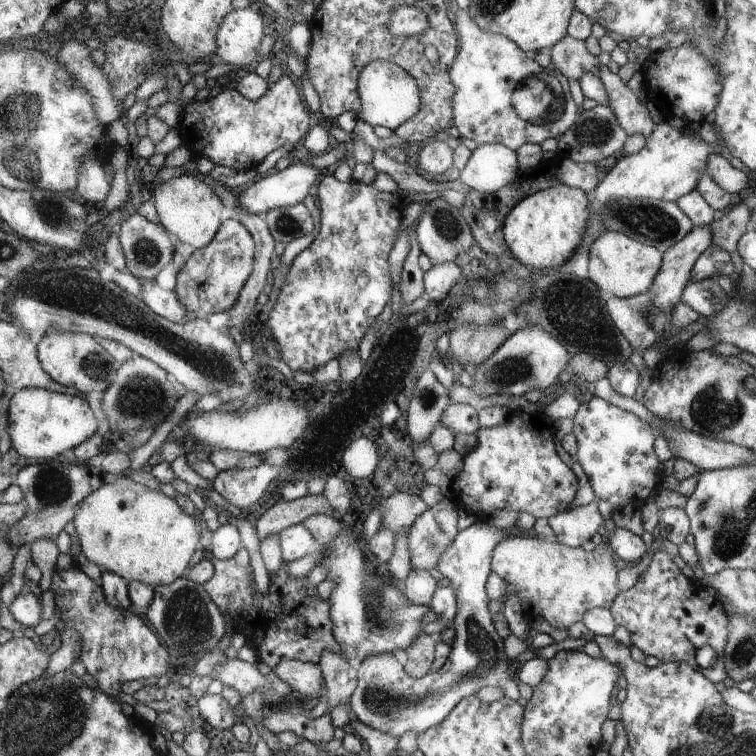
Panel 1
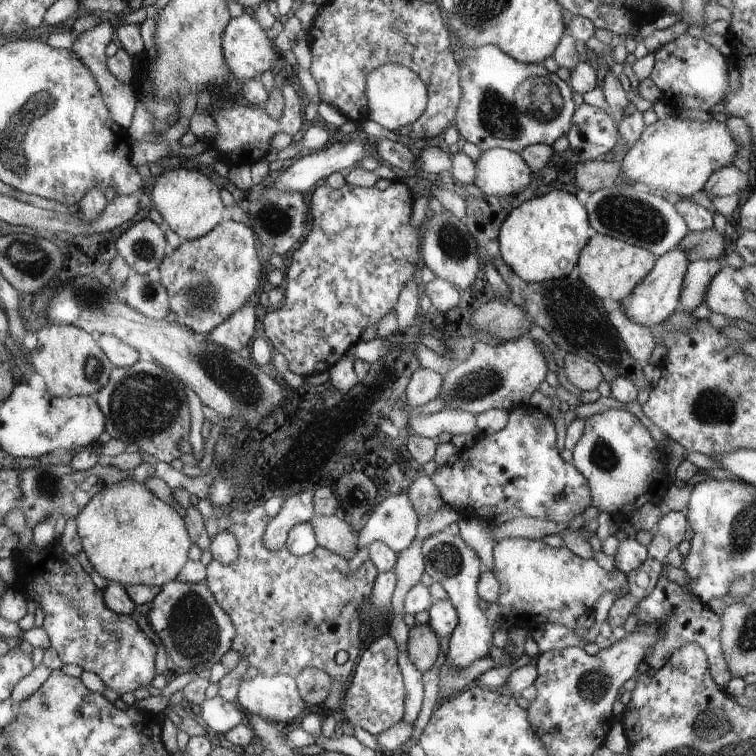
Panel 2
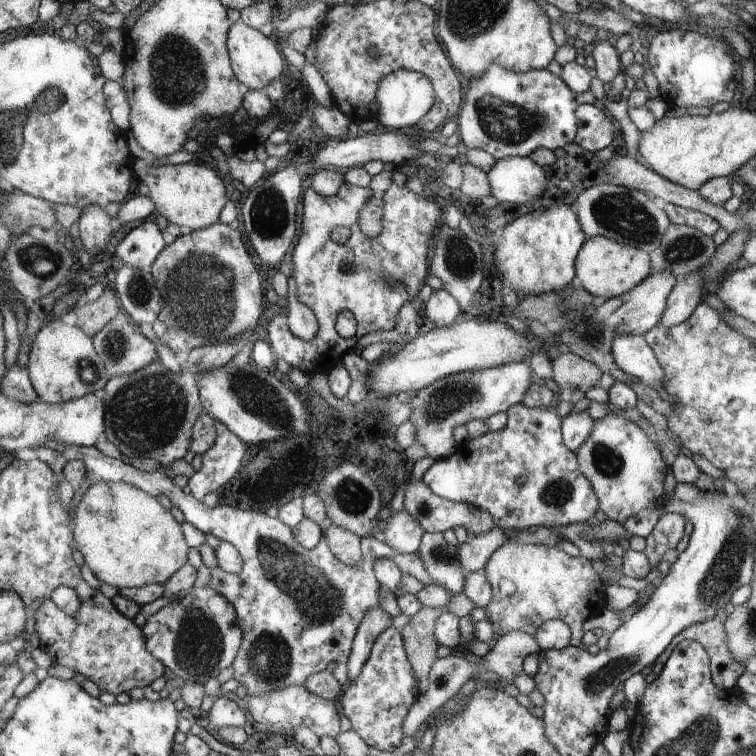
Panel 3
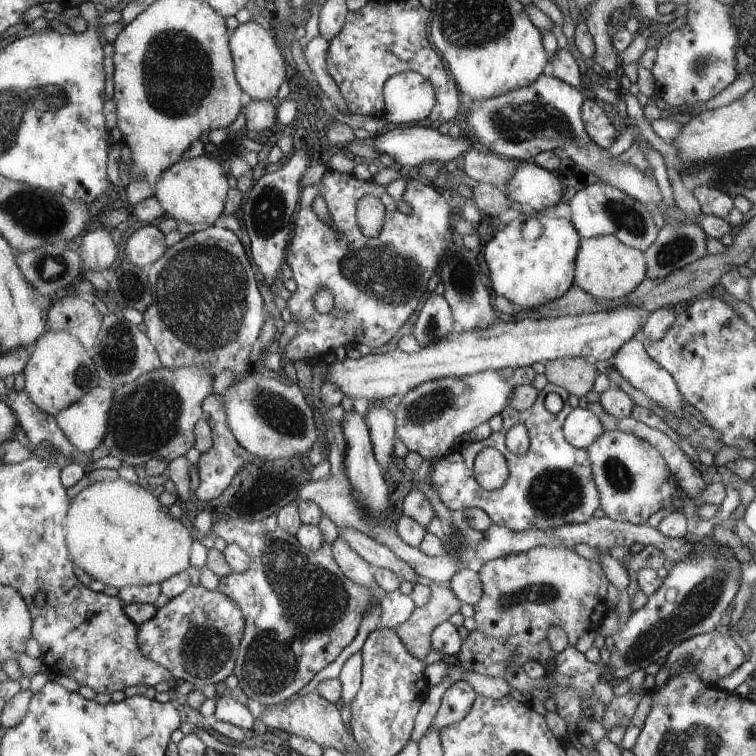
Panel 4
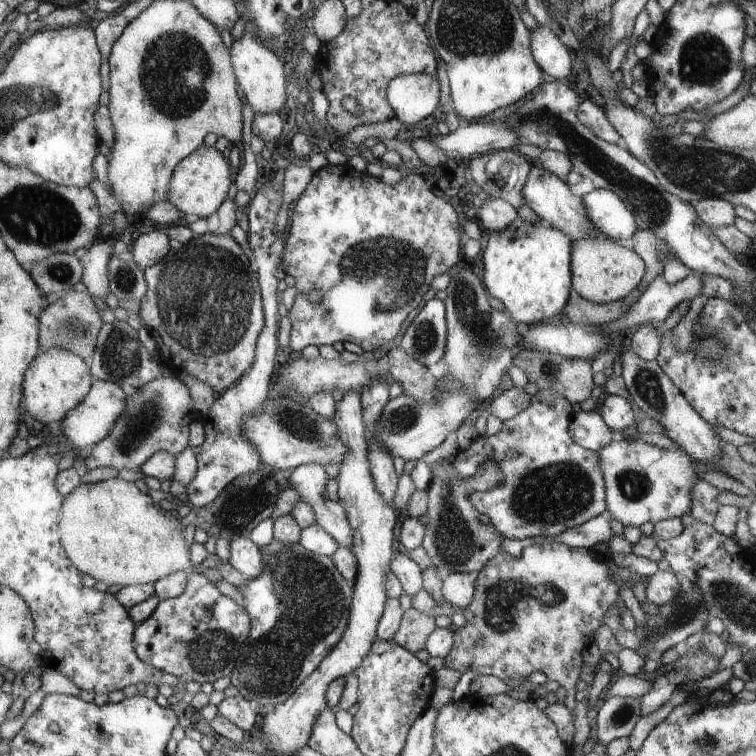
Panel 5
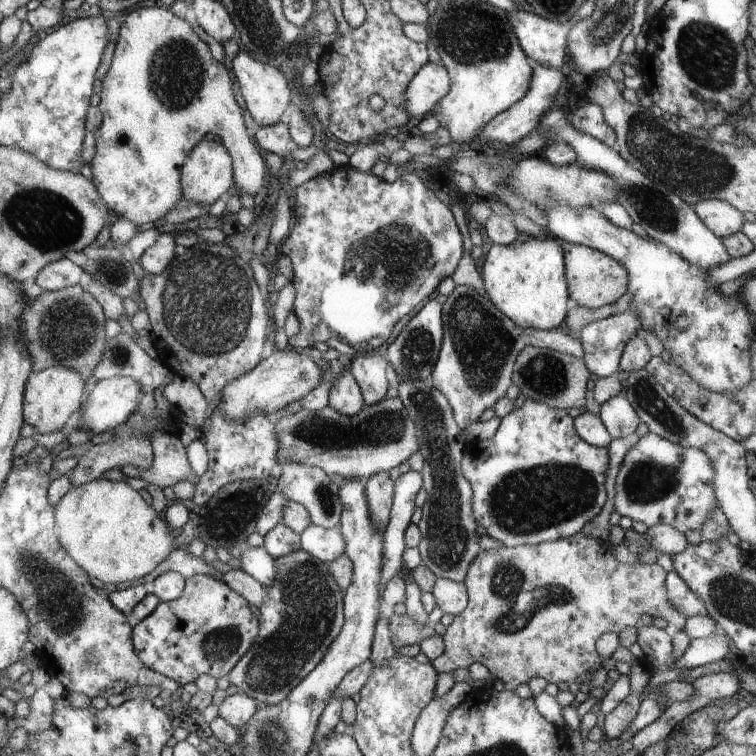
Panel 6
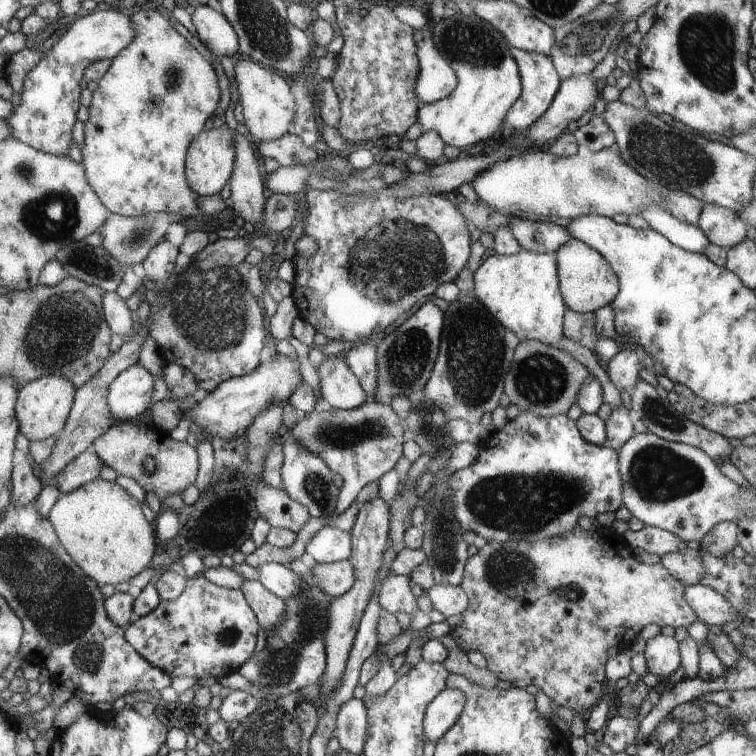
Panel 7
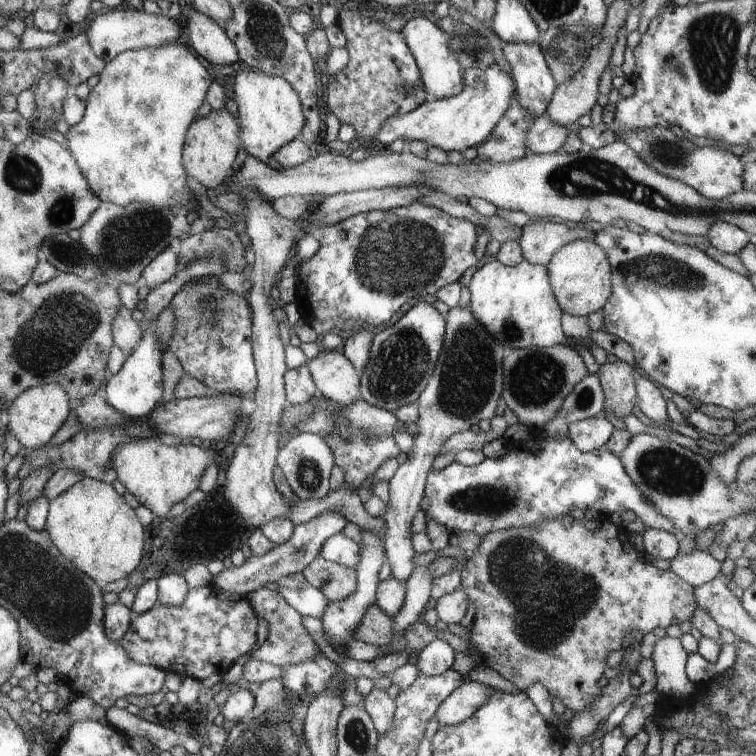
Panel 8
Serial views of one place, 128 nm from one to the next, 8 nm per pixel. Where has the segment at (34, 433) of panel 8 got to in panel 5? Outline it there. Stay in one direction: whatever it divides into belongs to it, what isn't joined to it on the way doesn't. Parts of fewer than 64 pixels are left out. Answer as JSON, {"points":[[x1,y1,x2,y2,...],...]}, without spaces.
{"points":[[61,347,44,349,40,352,24,375,23,396,26,410,48,427,60,424,64,416,81,404,98,380,93,378,91,366,84,358]]}

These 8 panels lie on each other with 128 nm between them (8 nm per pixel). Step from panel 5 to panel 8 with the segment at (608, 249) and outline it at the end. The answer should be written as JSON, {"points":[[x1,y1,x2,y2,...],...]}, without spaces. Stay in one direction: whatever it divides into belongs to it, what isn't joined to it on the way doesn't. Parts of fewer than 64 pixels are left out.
{"points":[[579,239,559,249,548,265,554,297,562,311,576,317,588,317,606,305,612,295,612,268,608,254,593,240]]}

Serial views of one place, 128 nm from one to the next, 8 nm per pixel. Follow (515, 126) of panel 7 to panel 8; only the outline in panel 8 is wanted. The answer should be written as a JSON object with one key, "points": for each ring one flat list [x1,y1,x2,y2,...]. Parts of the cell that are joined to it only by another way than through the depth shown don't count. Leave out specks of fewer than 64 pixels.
{"points":[[506,43,503,50,504,57,506,57,514,75,516,96,522,109,528,110,529,116,534,119,545,114,557,88,557,83,551,74,539,45,537,43]]}

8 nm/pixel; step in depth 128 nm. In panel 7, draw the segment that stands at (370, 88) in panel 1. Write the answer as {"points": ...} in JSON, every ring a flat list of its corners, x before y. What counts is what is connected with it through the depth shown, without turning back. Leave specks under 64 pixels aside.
{"points":[[430,28,416,32,415,36,420,58,420,75,415,90,421,106,424,106,450,97,457,88,457,76,452,65,434,45]]}

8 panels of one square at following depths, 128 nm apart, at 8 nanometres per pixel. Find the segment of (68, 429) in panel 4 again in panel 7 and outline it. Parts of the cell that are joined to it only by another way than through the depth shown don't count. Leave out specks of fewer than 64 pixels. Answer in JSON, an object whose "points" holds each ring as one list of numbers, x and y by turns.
{"points":[[139,362,118,374,107,389,105,400,109,416,118,422,132,421,150,406,152,374]]}

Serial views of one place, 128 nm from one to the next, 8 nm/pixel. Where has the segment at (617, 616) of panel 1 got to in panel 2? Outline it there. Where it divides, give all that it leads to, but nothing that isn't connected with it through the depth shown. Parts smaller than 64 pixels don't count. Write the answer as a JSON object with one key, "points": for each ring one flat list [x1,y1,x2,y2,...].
{"points":[[666,563,662,567,660,578,658,578,654,590,646,598,642,598,640,602,636,602,636,606,632,609,634,616,638,618,638,628,650,626,656,620,660,620,662,624,666,624,666,634,662,636,662,640,658,640,658,644,654,647,654,650,649,652,646,662,654,670,660,670,660,668,669,662,670,656,678,651,680,647,684,646,684,644,698,644,707,653,713,679,723,689,726,689,728,682,733,678,733,672,729,666,726,666,727,660,724,660,724,654,722,654,724,648,720,648,720,618,706,604,702,604,700,600,696,600,696,598,692,598,692,596,686,594,685,588,676,584,676,582,670,582,666,578,668,565]]}

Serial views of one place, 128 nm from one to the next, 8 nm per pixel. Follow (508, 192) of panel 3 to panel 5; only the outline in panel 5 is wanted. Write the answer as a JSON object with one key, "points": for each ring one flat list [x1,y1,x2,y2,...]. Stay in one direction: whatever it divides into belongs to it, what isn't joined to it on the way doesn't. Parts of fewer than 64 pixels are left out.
{"points":[[539,166,531,168,527,182,524,184,522,195,524,203,538,215,540,221,559,229,561,232,566,232,571,236,571,239,598,236,593,230,591,223,587,220,581,198,574,196,570,192,570,188,566,182,544,168]]}

